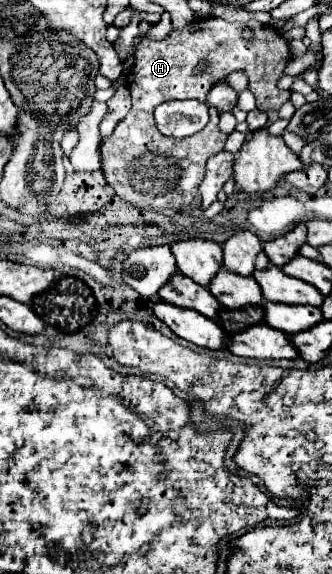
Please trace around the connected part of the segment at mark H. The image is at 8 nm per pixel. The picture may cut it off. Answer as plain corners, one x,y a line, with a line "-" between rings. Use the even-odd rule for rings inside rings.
214,17
200,19
196,23
190,23
184,29
172,29
166,39
160,39
160,41
144,39
138,45
134,57
136,57
136,63
134,63
134,67
130,69
130,73
126,77
126,85
132,93
132,109
130,109
128,117
124,117
116,125
114,133
102,141
102,173
104,173
106,181
110,181
110,175
180,175
182,177
182,171
196,171
196,161
206,161
206,157
216,155
218,151
224,149
224,143
226,143
228,135
218,129
220,113
213,107
209,108
209,122
200,133
196,133
188,139
174,139
174,137
162,135
156,129
152,113
154,113
156,105
160,105
164,101
198,99
198,101
204,103
210,87
214,83
218,83
220,79
224,79
228,73
238,71
238,69
246,71
246,75
248,75
248,88
255,95
257,109
262,109
262,111
276,109
278,111
280,105
290,99
290,91
282,91
282,89
276,87
276,81
284,75
282,71
284,71
284,67
290,59
288,43
276,33
276,29
264,27
254,19
250,23
226,23
224,19
214,19
-
246,27
250,27
252,33
254,33
252,41
244,39
244,29
-
202,61
206,63
206,69
202,73
194,73
196,65
202,63

